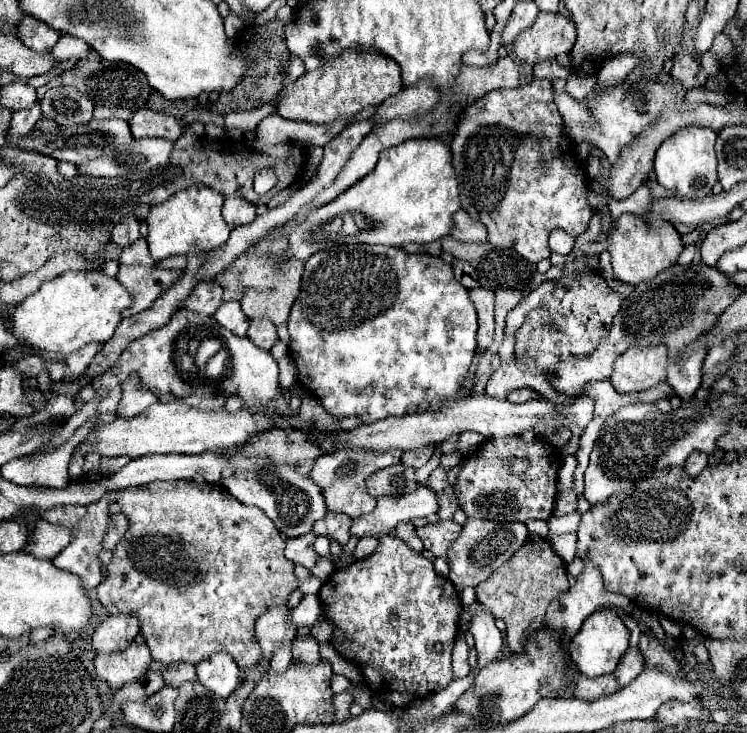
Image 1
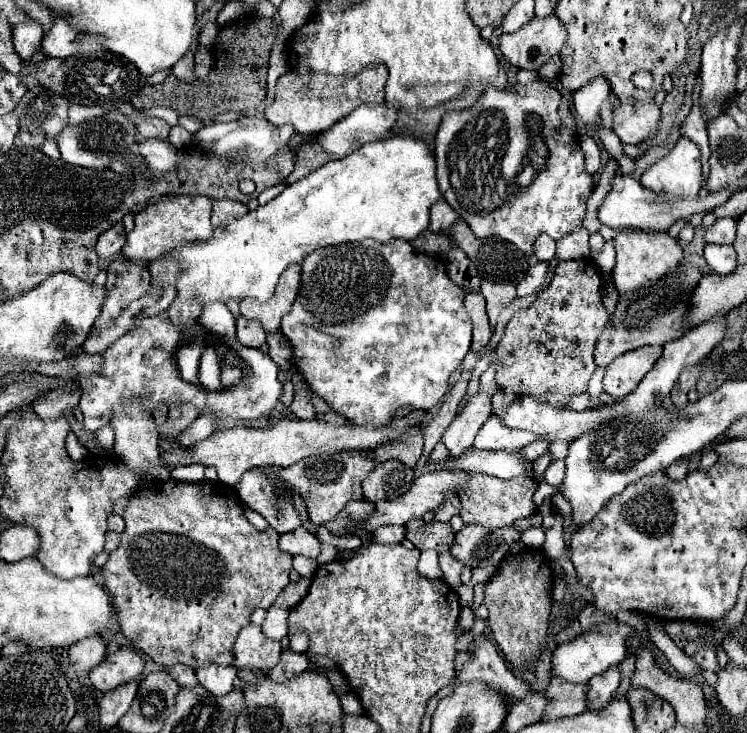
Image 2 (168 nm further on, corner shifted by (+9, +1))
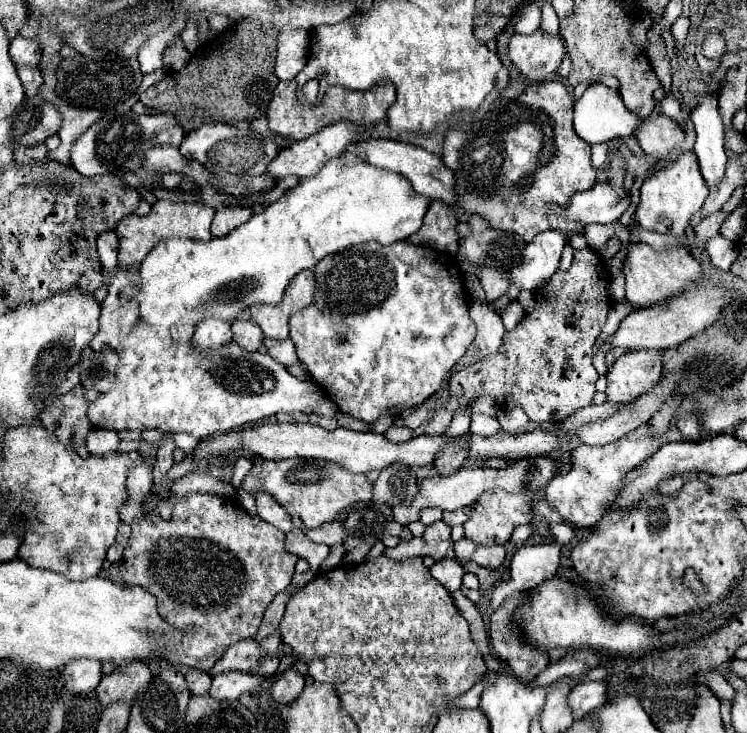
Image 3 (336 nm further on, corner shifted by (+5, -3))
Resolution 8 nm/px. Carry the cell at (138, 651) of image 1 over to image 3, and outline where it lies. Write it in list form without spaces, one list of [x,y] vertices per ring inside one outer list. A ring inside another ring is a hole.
[[[133,660],[125,664],[125,668],[117,668],[111,674],[105,674],[97,686],[97,696],[101,704],[113,704],[113,702],[127,702],[131,704],[137,692],[149,684],[151,680],[151,670],[147,668],[145,662]]]

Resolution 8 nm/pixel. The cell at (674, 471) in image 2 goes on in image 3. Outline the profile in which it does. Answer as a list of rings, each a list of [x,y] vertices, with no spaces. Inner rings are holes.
[[[671,476],[669,480],[663,480],[663,482],[661,482],[661,486],[659,486],[659,492],[667,496],[667,494],[673,494],[673,492],[677,492],[681,486],[683,486],[683,478],[681,478],[681,476]]]

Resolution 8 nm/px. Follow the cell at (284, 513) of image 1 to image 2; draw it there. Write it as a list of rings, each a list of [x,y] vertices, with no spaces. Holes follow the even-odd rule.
[[[249,470],[243,474],[243,480],[235,486],[237,494],[241,500],[257,510],[271,528],[275,528],[279,534],[291,532],[301,526],[301,520],[293,508],[293,492],[283,486],[283,498],[281,498],[281,488],[277,488],[277,498],[275,498],[275,484],[269,482],[269,478],[261,470]]]

